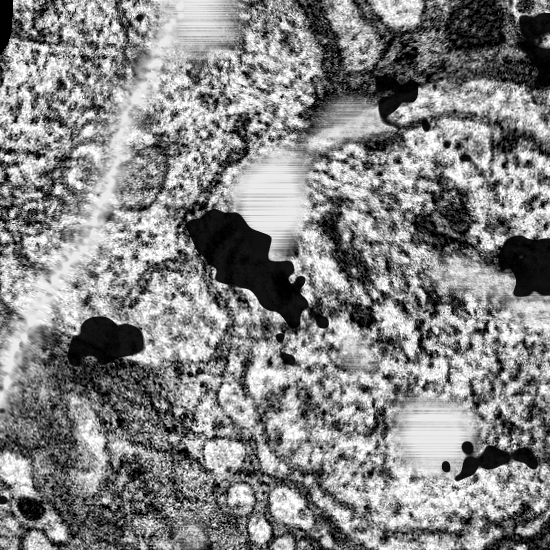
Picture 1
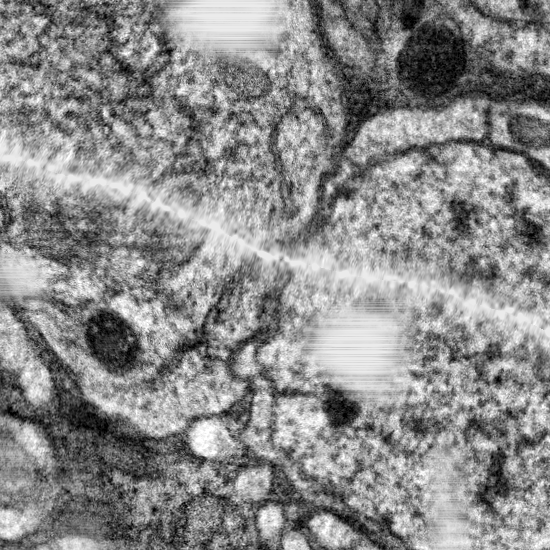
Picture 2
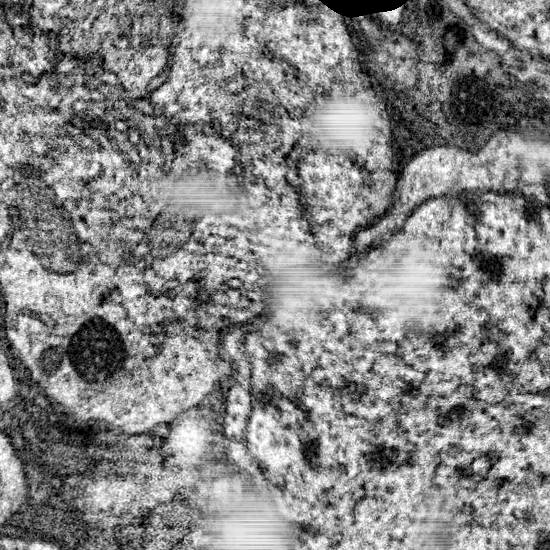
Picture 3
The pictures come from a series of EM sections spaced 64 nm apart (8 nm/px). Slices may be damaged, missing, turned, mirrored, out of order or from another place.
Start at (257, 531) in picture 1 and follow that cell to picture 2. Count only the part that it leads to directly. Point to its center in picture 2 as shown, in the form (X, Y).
(296, 547)

